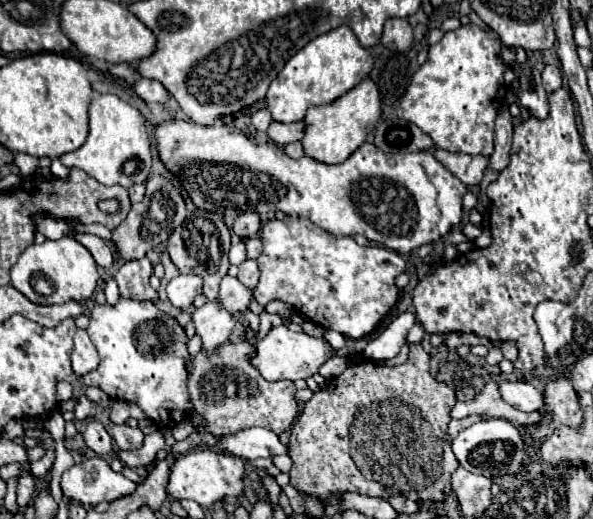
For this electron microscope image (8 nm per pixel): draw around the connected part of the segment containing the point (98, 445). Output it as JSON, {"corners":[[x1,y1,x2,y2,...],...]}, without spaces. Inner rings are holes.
{"corners":[[89,421,85,431,83,431,83,439,85,439,85,445,89,449,93,449,97,455,109,455,113,451,111,447,111,437,109,433,105,431,105,425,99,423,99,421]]}

